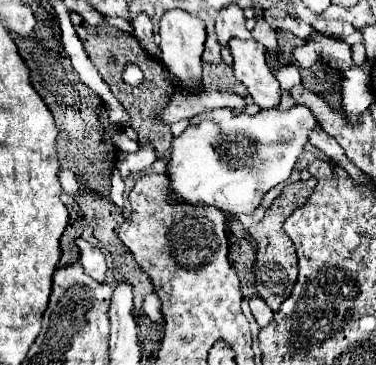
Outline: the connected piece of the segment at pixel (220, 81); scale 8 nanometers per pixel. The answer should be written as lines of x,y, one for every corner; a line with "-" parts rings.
203,62
202,84
205,91
229,90
237,94
247,94
247,88
243,88
243,84
235,80
231,66
225,62
219,64

